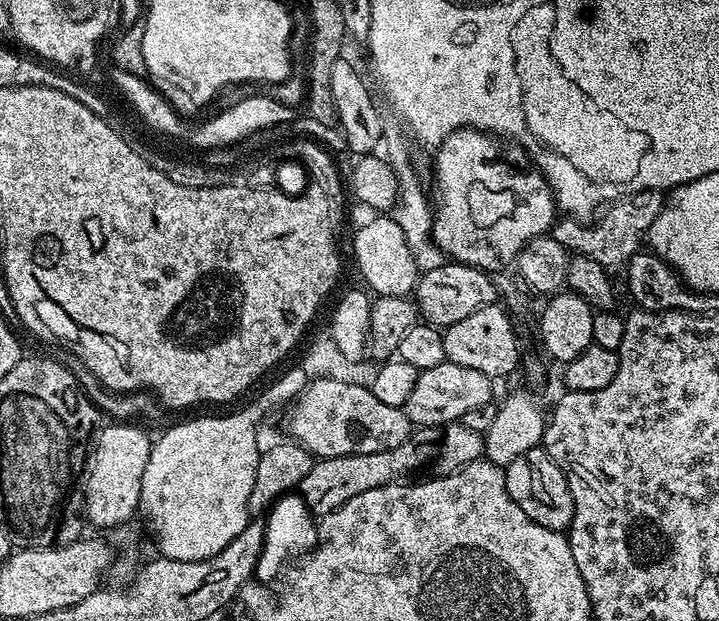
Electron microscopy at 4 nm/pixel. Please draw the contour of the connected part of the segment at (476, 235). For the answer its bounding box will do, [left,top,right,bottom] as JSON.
[432,127,558,274]

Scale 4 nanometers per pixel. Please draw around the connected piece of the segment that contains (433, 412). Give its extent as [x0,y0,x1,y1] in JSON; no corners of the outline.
[403,362,493,428]

